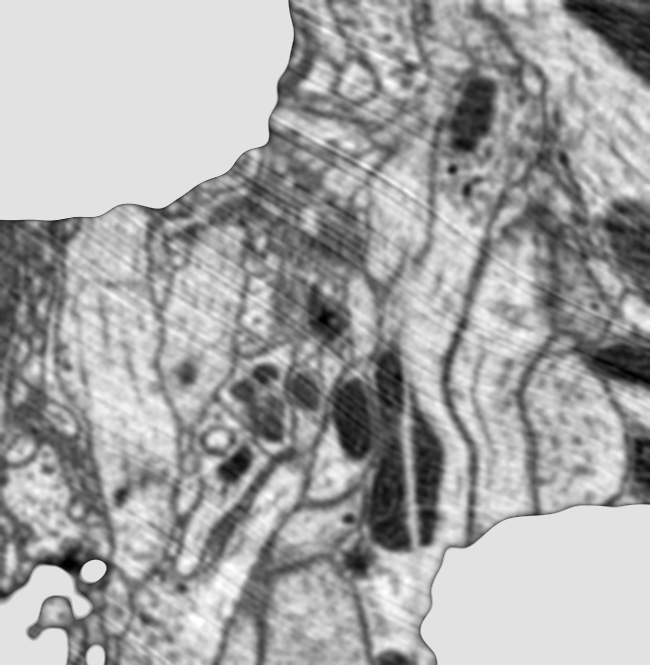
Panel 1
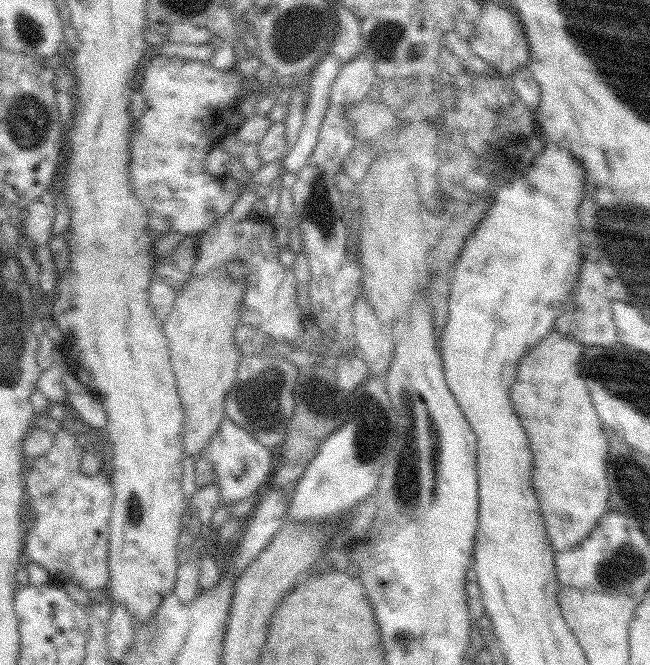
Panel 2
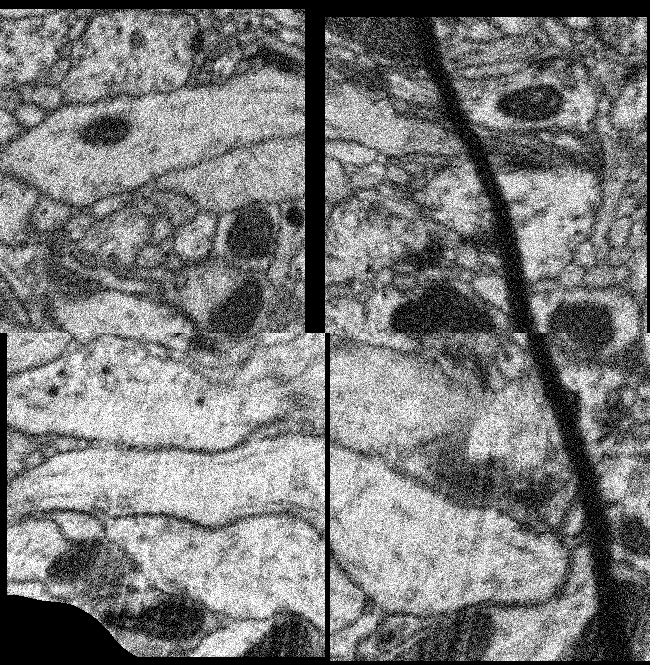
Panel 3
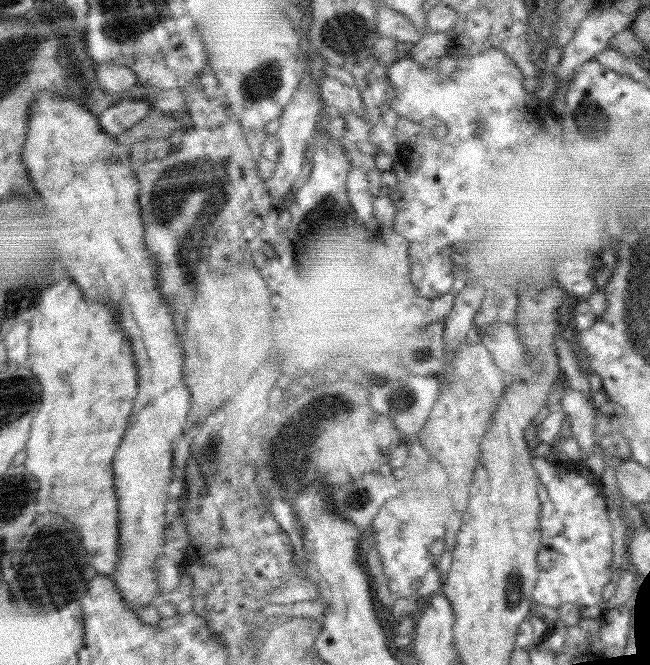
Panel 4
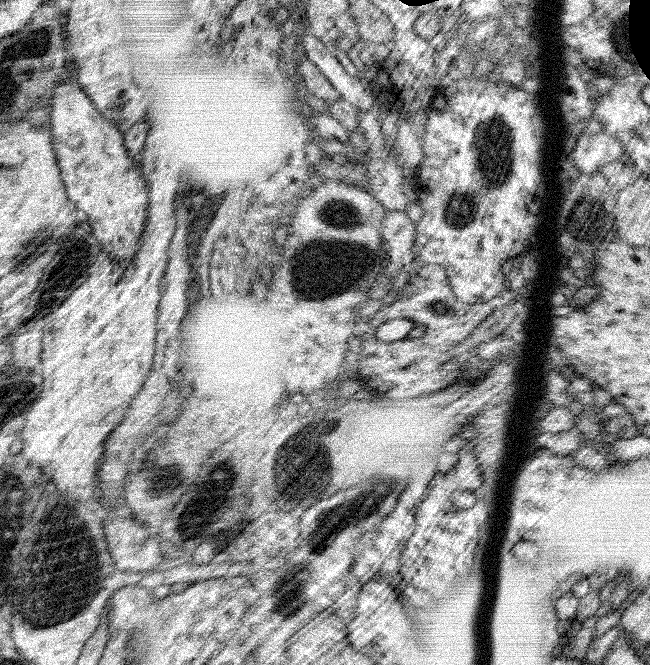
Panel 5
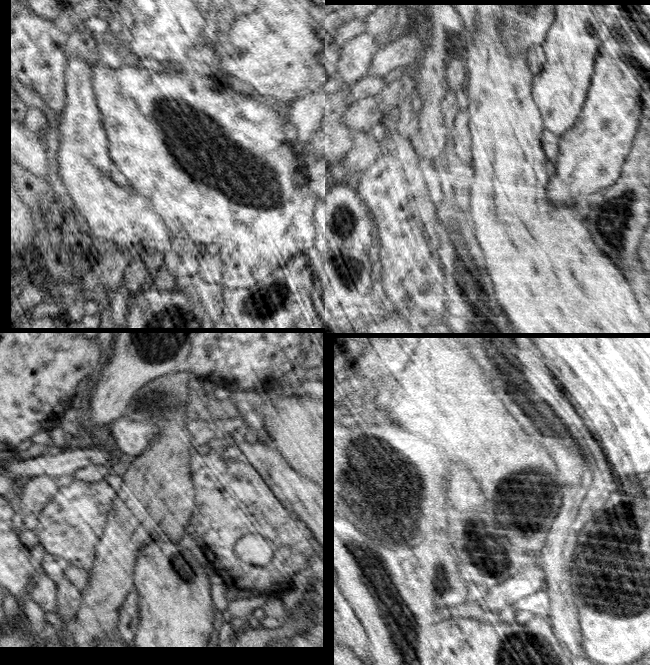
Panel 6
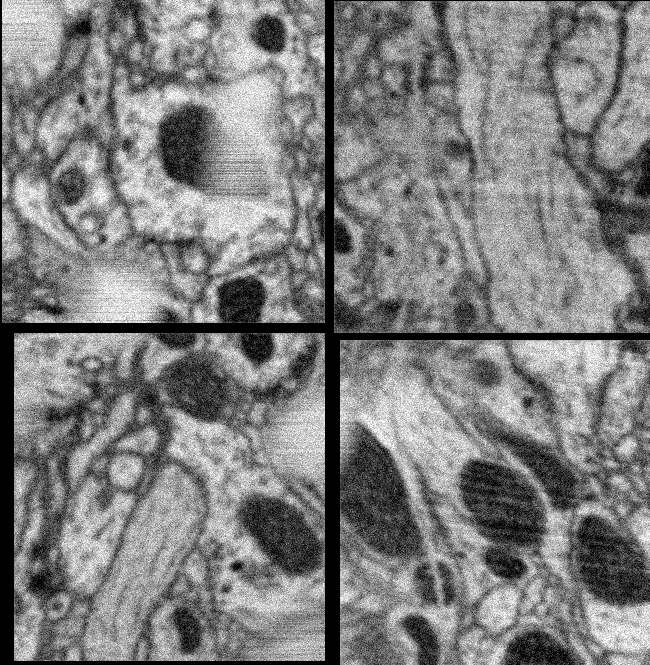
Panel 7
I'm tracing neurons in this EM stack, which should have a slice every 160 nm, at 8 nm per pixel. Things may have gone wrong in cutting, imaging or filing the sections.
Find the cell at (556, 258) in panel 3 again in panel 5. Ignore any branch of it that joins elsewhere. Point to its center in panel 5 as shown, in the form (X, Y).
(475, 200)

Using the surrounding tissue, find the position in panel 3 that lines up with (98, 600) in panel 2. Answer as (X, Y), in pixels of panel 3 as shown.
(57, 99)

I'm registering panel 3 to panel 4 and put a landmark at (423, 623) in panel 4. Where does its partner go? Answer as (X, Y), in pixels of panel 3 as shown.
(14, 238)

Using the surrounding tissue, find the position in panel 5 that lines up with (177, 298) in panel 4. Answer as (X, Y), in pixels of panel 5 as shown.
(185, 306)

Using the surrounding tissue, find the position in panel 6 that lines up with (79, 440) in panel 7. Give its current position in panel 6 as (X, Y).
(49, 464)

